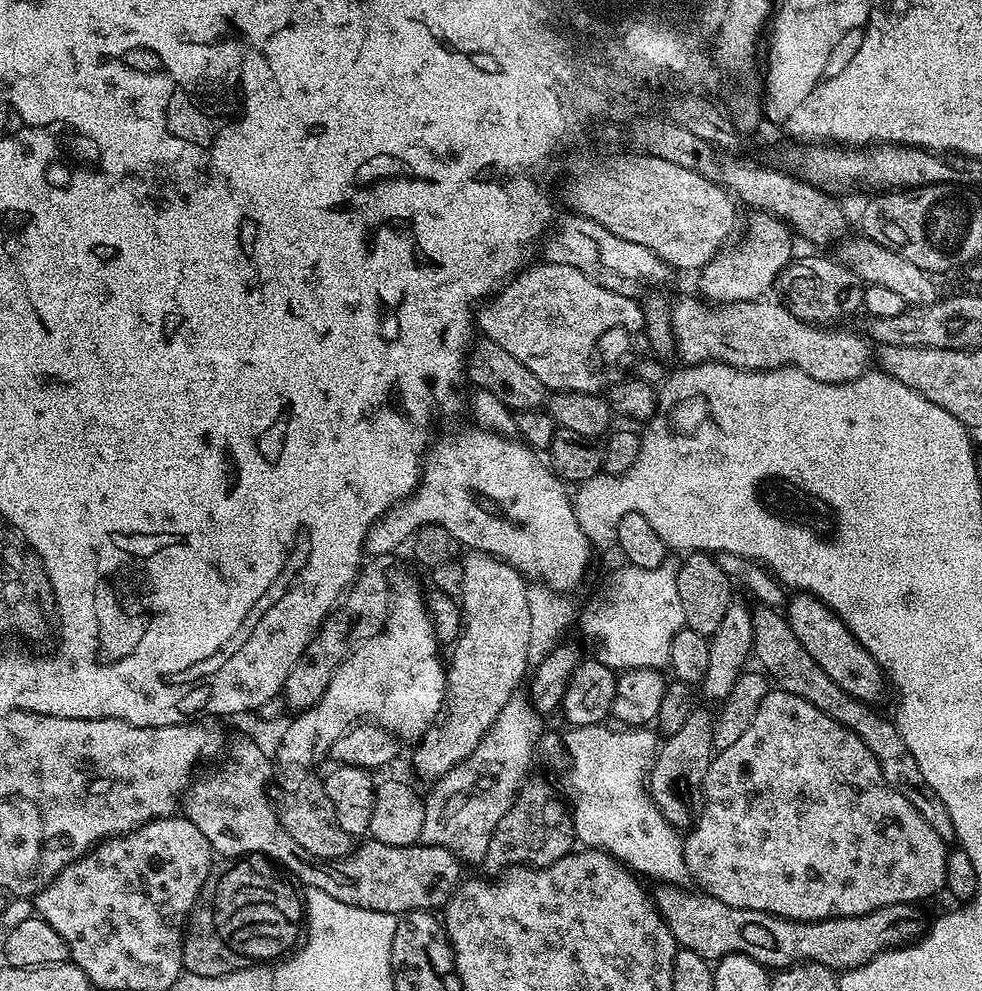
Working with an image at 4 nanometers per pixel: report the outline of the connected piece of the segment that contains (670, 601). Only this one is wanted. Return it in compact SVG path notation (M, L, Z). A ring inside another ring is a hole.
M671 562L660 564L654 569L640 569L636 565L623 566L612 576L612 585L608 588L604 600L592 604L581 611L578 616L578 628L585 632L596 643L595 659L613 670L630 668L663 669L670 658L670 642L674 642L674 634L685 627L682 614L682 598L678 598L677 565Z

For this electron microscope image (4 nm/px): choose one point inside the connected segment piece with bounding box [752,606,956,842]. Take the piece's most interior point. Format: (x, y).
(776, 647)

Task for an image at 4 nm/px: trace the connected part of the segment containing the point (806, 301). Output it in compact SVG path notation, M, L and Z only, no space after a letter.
M804 256L801 260L793 259L782 269L778 281L778 293L780 292L781 296L779 299L784 307L789 308L800 320L817 326L828 326L831 325L831 320L844 320L856 311L859 313L864 307L865 287L865 282L860 280L852 268L848 268L839 259L831 260L828 256Z

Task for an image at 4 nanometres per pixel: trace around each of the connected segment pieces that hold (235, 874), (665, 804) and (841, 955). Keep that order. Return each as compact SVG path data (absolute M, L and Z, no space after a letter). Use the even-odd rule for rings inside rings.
M265 856L224 858L219 863L224 868L224 872L220 872L220 876L216 876L216 892L212 892L212 900L204 900L202 897L196 899L190 915L200 916L200 912L204 912L204 920L208 920L208 924L212 924L212 936L216 936L216 940L220 940L220 944L224 944L224 948L228 948L228 952L232 952L232 972L241 971L240 967L236 965L236 960L244 960L244 956L240 956L240 952L236 952L236 948L240 948L240 940L248 940L248 928L252 928L252 936L256 936L256 932L260 932L260 948L268 948L268 940L280 940L280 944L276 944L276 948L291 949L301 939L302 925L306 920L302 888L296 877L291 876L290 879L284 880L284 869L273 864L271 860L267 860ZM240 904L244 904L244 908L260 908L260 912L264 912L264 916L240 916ZM268 912L276 912L276 916L272 916L272 920L268 920Z
M700 706L693 707L690 718L673 736L667 737L659 745L656 758L646 781L652 801L658 806L662 818L677 830L691 829L700 816L704 802L704 779L714 755L712 742L713 713Z
M657 883L654 888L656 909L666 926L672 931L672 937L680 948L694 950L700 957L709 962L721 960L731 952L746 954L754 958L769 970L788 968L792 964L803 964L805 960L813 960L833 970L857 968L883 952L885 948L907 945L924 935L926 919L923 907L916 904L895 904L867 912L864 916L831 916L829 920L787 920L762 910L746 910L738 906L726 906L726 902L718 902L718 898L709 896L703 891L687 892L689 889L675 884Z

